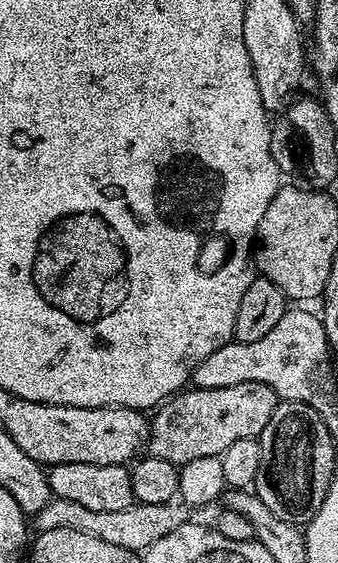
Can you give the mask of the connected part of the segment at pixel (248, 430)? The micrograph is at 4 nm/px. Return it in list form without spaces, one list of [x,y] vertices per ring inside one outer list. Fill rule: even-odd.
[[[254,382],[210,390],[186,388],[156,407],[149,424],[148,453],[179,468],[191,460],[203,460],[203,456],[216,458],[238,440],[260,439],[278,401],[271,387]]]

